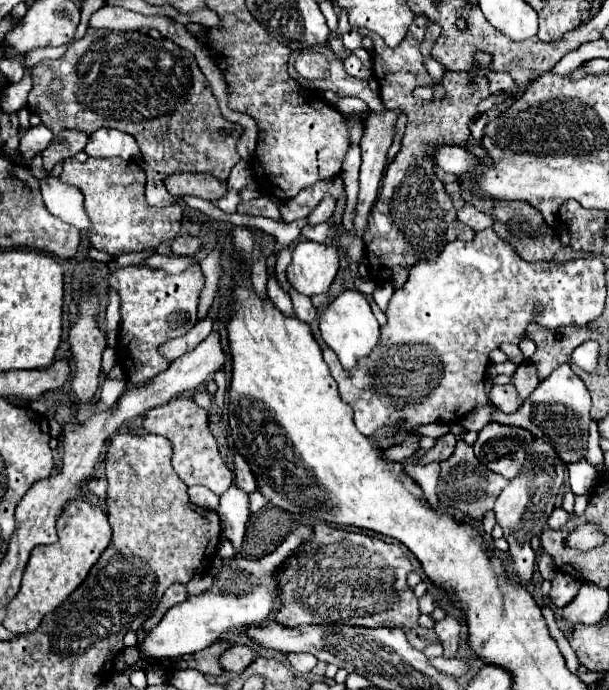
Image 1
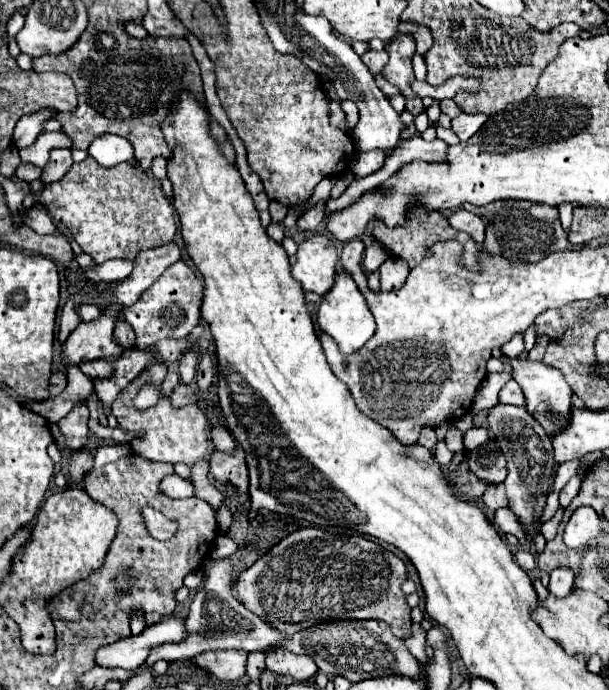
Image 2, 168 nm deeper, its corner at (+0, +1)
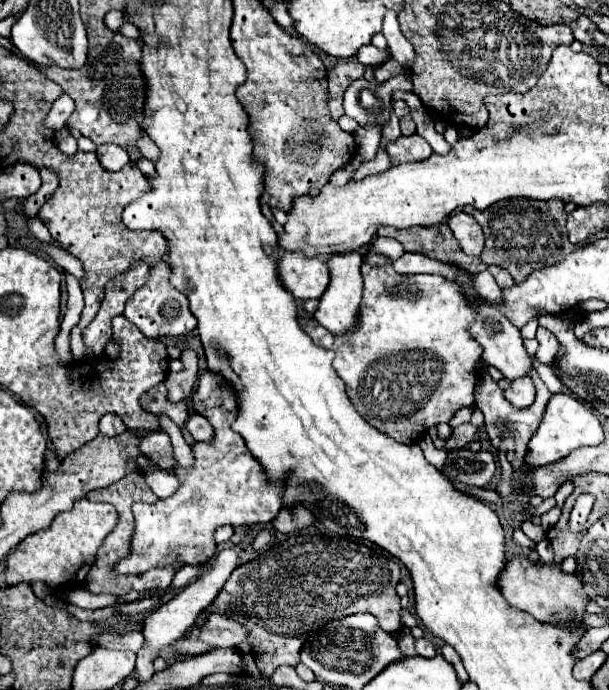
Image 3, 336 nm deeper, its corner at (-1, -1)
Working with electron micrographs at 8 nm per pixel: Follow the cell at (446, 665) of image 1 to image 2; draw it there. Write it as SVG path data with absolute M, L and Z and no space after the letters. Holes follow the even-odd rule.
M414 623L414 625L412 625L412 633L410 633L410 637L404 637L404 639L402 639L404 645L406 645L406 649L408 649L418 661L424 661L424 659L426 659L424 637L426 637L426 631L424 631L418 623Z

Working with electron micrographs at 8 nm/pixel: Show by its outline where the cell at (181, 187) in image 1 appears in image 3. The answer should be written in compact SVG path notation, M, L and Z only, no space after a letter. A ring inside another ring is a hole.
M141 139L141 141L137 143L137 147L139 147L139 151L141 151L141 155L143 155L145 159L157 163L157 159L159 159L159 147L157 147L153 141Z

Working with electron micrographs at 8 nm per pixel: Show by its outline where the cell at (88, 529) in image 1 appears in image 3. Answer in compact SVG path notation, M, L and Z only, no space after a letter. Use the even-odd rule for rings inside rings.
M89 499L77 501L71 511L57 515L47 529L29 535L9 553L5 569L7 585L13 587L21 581L43 579L47 587L59 589L75 581L85 581L85 575L89 573L103 539L115 529L117 519L119 515L109 503L91 503Z

